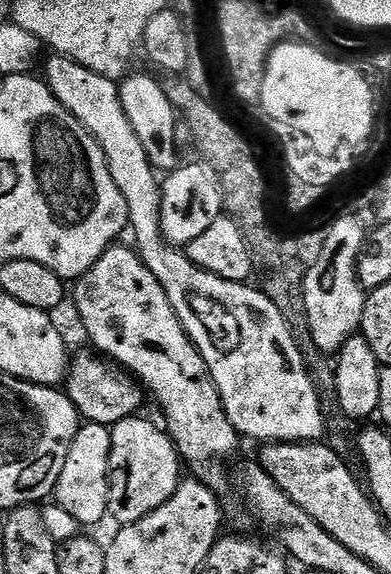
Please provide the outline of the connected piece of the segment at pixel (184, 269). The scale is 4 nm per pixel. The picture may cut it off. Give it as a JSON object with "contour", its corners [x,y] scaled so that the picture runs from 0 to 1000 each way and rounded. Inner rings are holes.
{"contour":[[[128,96],[120,103],[113,139],[153,181],[240,237],[246,249],[266,263],[276,298],[297,326],[307,326],[307,340],[317,340],[317,354],[327,354],[332,376],[327,399],[335,408],[343,404],[340,425],[348,429],[348,439],[379,465],[379,472],[399,479],[409,500],[419,500],[419,514],[430,514],[430,528],[440,528],[440,542],[450,542],[471,577],[486,585],[488,598],[512,611],[552,667],[552,681],[563,688],[568,707],[598,749],[621,763],[642,761],[645,767],[660,768],[657,772],[811,770],[834,753],[821,706],[798,660],[770,625],[767,610],[747,594],[737,564],[706,538],[703,528],[688,524],[685,514],[668,502],[647,503],[647,495],[563,486],[563,479],[542,479],[501,465],[501,458],[491,458],[491,451],[473,437],[417,418],[409,315],[407,310],[394,310],[399,301],[379,270],[348,228],[338,228],[338,214],[327,214],[327,200],[317,200],[302,148],[258,131],[248,118],[207,113],[184,103],[146,96]]]}

